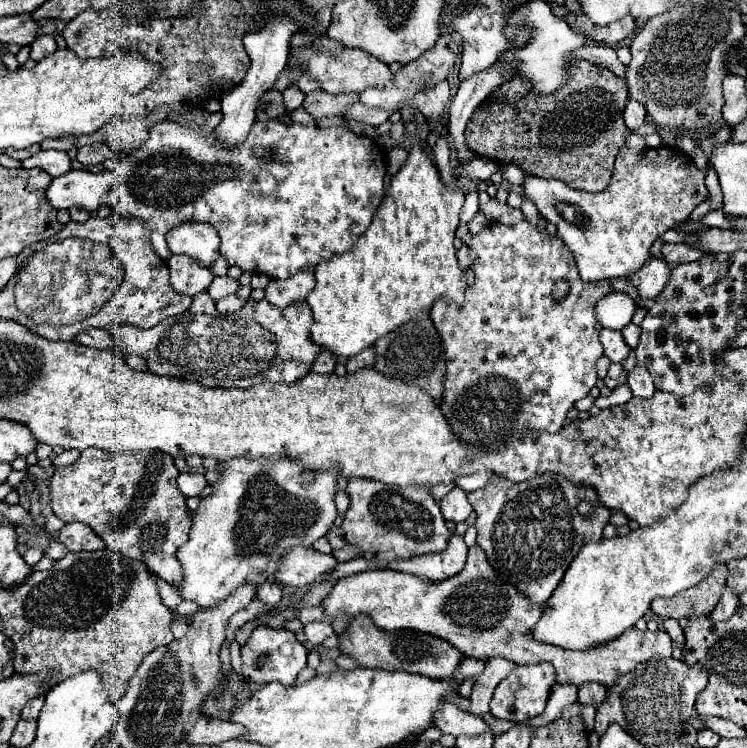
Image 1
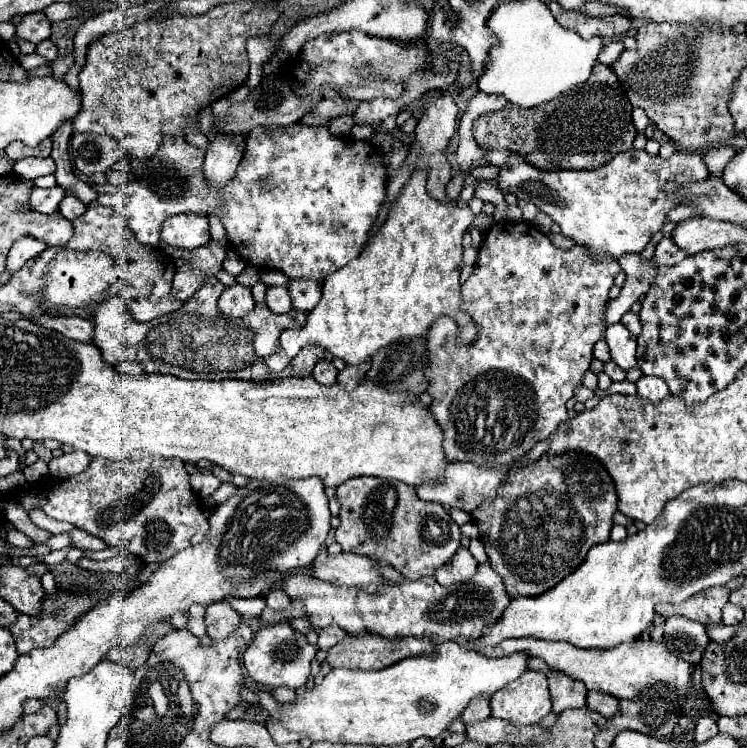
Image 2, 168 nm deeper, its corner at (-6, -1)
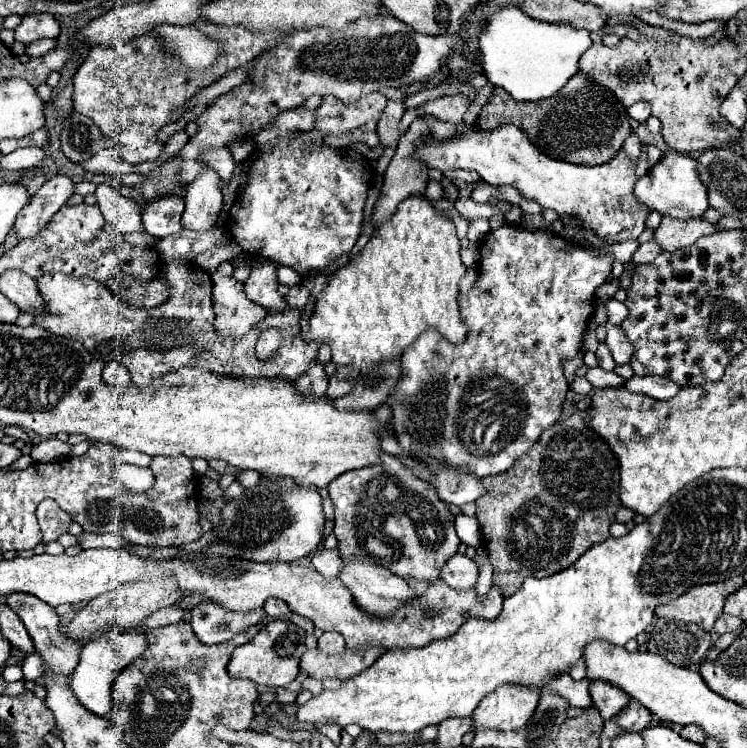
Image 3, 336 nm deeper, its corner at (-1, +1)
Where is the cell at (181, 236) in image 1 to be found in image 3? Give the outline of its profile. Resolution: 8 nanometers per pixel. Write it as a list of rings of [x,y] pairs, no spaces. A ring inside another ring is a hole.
[[[161,196],[153,202],[147,202],[141,210],[141,222],[143,228],[155,236],[165,238],[175,232],[179,232],[181,226],[181,214],[183,214],[183,198],[181,196]]]

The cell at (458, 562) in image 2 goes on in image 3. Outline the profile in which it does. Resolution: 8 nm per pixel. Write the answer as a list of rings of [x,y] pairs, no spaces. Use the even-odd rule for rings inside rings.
[[[455,554],[441,570],[441,580],[445,580],[455,590],[473,588],[477,582],[477,576],[479,576],[477,564],[465,554]]]

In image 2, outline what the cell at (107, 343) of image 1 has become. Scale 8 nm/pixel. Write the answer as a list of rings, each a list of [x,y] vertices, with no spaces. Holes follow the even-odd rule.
[[[40,316],[34,320],[38,326],[44,326],[48,330],[56,330],[64,334],[66,338],[72,338],[76,342],[94,342],[94,322],[84,318],[52,318],[52,316]]]

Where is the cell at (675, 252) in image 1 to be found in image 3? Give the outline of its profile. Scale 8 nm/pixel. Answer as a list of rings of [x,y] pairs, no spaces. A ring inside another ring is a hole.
[[[649,240],[649,242],[641,244],[641,246],[635,250],[635,254],[633,254],[631,260],[633,260],[633,264],[647,264],[647,262],[653,262],[657,254],[661,254],[659,244],[657,244],[655,240]]]

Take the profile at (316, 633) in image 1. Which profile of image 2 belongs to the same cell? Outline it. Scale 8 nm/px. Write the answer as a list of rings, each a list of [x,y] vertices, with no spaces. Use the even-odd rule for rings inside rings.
[[[328,626],[318,630],[318,648],[332,648],[334,644],[338,644],[342,638],[346,636],[346,632],[338,626]]]

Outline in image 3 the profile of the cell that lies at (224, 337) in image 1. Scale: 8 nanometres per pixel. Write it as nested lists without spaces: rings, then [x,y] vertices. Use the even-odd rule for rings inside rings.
[[[169,260],[165,270],[169,282],[169,298],[157,308],[135,308],[121,302],[107,286],[93,278],[45,274],[37,280],[37,290],[43,298],[43,312],[35,314],[35,324],[55,336],[79,340],[95,358],[103,362],[121,362],[131,374],[137,388],[151,386],[153,376],[163,376],[181,366],[199,366],[207,372],[229,378],[281,378],[297,380],[317,360],[319,342],[299,338],[299,318],[265,318],[245,338],[221,338],[213,328],[211,274],[189,260]],[[265,328],[283,328],[291,342],[277,348],[273,358],[261,362],[255,358],[259,332]]]

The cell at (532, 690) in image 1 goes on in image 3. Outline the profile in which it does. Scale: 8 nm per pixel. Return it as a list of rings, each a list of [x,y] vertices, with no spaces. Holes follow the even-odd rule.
[[[499,686],[487,694],[471,720],[475,730],[519,730],[531,718],[539,704],[539,690],[525,686]]]

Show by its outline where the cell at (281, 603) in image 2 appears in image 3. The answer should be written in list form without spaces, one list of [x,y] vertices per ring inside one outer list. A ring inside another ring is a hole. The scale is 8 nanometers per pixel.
[[[269,598],[263,606],[263,610],[267,612],[269,618],[281,618],[281,620],[289,620],[291,618],[291,610],[285,606],[285,602],[277,600],[277,598]]]

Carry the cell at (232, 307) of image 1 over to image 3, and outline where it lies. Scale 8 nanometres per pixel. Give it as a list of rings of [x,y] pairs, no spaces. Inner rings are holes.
[[[213,274],[213,310],[215,332],[225,338],[243,338],[269,314],[245,296],[241,282],[221,274]]]

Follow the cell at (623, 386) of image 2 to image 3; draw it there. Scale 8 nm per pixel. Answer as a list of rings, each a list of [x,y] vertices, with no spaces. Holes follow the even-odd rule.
[[[595,366],[595,368],[589,368],[585,378],[595,386],[595,388],[615,388],[615,386],[621,386],[625,380],[621,376],[617,376],[615,372],[607,372],[603,370],[601,366]]]

